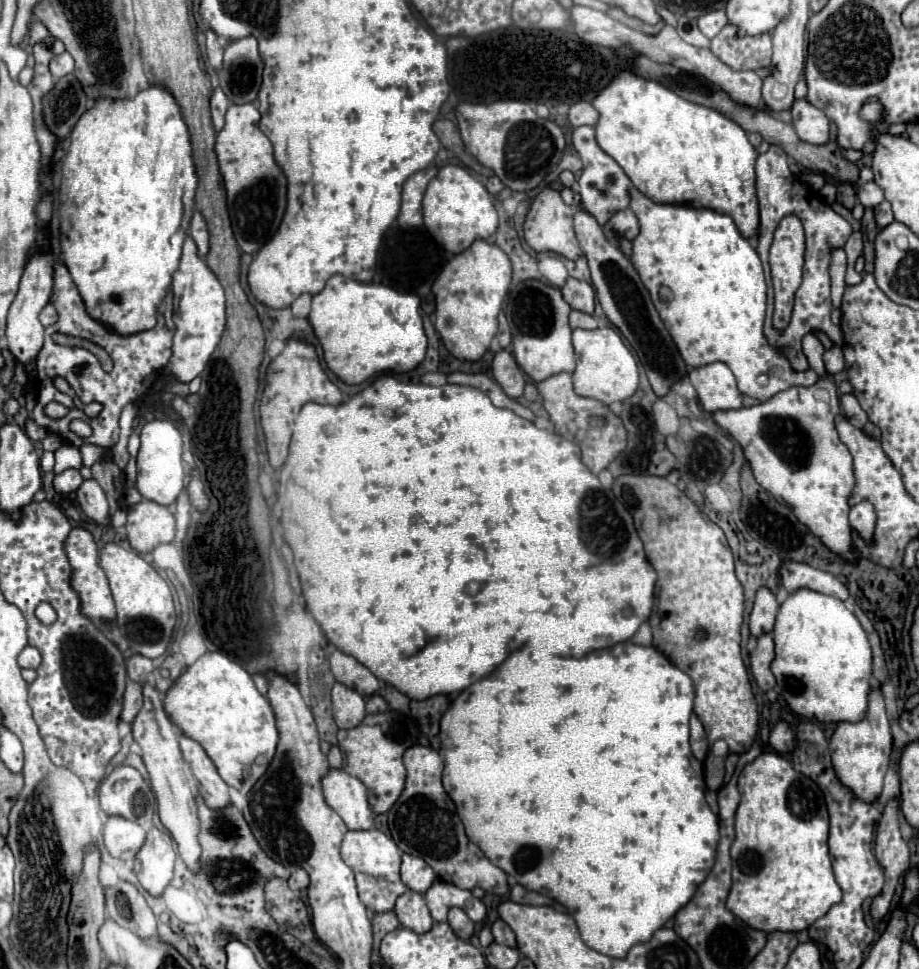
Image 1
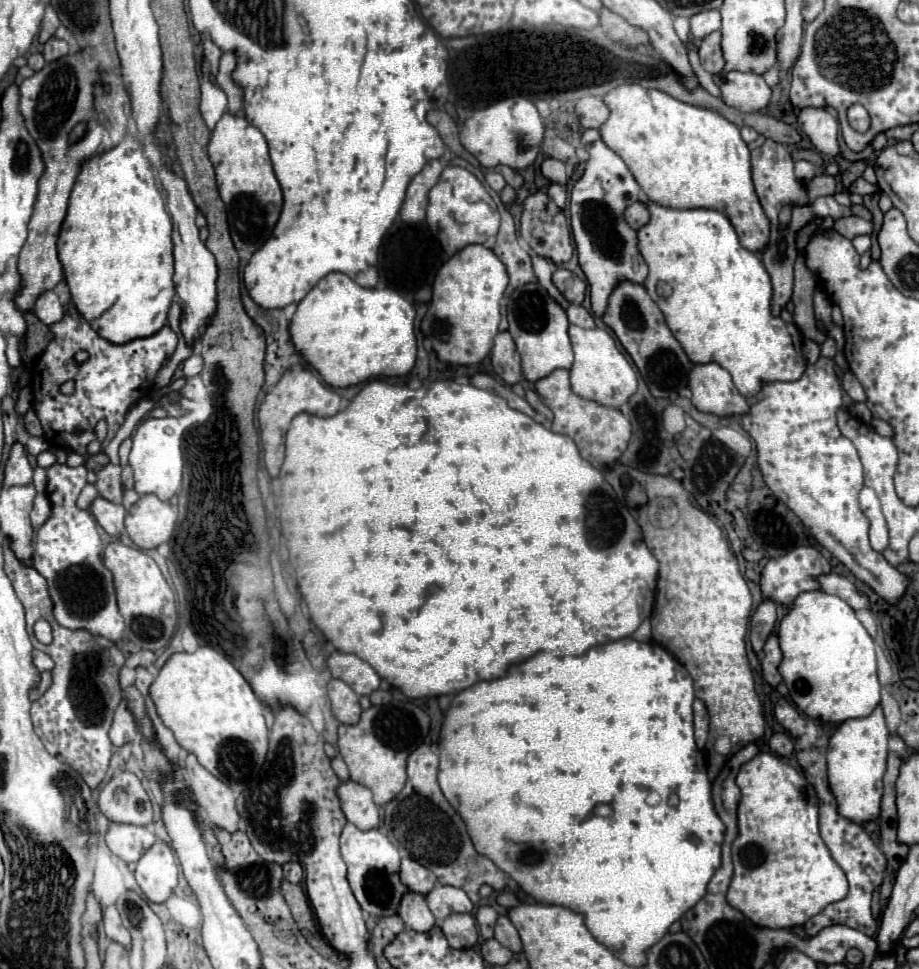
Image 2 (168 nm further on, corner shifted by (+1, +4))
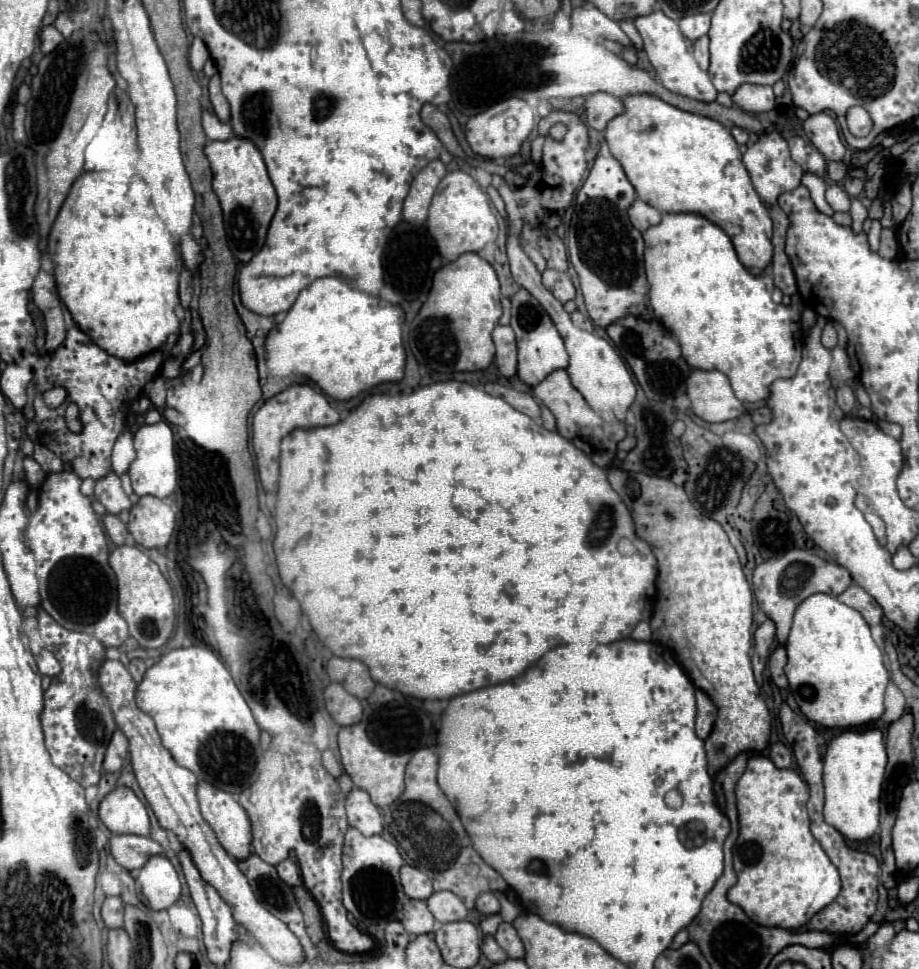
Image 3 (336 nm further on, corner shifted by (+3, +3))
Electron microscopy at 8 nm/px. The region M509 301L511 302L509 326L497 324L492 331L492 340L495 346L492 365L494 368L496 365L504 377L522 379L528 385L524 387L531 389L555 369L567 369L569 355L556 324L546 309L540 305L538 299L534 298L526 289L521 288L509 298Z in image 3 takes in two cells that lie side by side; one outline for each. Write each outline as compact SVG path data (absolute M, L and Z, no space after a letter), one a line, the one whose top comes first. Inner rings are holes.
M524 288L509 298L511 302L511 319L509 327L515 333L517 343L517 376L522 379L531 389L542 382L549 373L555 369L567 369L569 355L562 336L558 333L556 324L552 321L550 314L540 305L540 301L534 298L529 291Z
M497 324L492 331L492 340L495 346L495 357L492 365L498 367L498 371L504 377L517 376L517 343L515 333L509 326Z

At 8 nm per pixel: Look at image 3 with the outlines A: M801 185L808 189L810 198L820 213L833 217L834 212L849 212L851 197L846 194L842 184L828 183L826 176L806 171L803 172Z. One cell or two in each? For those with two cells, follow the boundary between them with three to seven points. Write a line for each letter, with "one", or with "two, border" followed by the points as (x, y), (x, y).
A: two, border (828, 183), (824, 198), (835, 211)

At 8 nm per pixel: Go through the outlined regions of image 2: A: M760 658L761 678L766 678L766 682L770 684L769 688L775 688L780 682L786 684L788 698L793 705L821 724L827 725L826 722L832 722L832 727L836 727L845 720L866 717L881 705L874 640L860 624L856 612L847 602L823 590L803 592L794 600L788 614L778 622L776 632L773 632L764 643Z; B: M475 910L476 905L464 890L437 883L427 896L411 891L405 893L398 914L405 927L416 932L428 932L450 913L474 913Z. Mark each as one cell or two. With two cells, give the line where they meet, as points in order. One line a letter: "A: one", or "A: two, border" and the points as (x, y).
A: two, border (776, 632), (778, 644), (783, 655), (777, 669), (783, 681)
B: two, border (425, 896), (427, 907), (431, 911), (436, 923)

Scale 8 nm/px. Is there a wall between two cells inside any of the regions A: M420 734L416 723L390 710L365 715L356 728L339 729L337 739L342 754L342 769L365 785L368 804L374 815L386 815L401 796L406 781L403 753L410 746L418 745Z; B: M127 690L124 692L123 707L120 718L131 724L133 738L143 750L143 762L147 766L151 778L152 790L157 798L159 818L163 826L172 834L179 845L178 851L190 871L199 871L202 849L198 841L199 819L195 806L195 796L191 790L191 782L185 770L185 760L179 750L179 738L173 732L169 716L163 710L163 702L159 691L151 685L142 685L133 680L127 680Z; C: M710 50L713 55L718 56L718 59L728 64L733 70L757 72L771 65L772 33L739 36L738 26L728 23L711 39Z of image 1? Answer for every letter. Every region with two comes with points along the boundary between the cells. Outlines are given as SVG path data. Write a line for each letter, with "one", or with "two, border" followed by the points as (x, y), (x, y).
A: one
B: two, border (142, 685), (141, 695), (143, 701), (131, 724)
C: one

